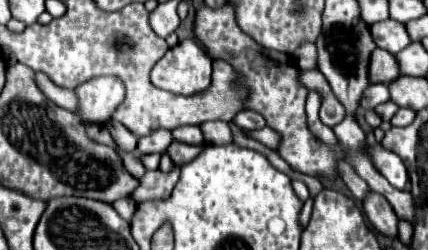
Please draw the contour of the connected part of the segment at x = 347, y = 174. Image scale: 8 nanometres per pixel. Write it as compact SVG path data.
M340 161L340 165L338 165L338 173L340 173L340 177L342 177L342 181L348 185L348 189L352 191L352 195L356 197L356 199L364 199L366 197L366 193L370 191L368 189L368 185L354 173L354 169L350 167L350 165L346 165L344 161Z

